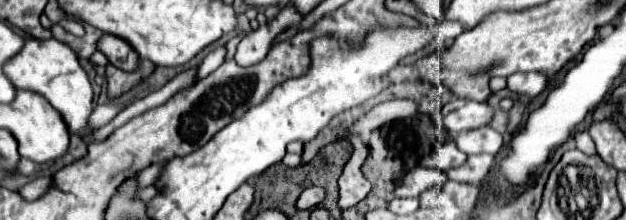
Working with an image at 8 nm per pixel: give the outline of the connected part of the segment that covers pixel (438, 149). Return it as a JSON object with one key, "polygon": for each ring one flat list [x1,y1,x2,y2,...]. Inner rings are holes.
{"polygon":[[439,141,433,151,429,155,425,155,419,165,425,165,425,167,433,167,433,169,441,169,441,171,447,171,451,167,459,167,463,165,467,159,465,153,461,153,455,145,455,141]]}

